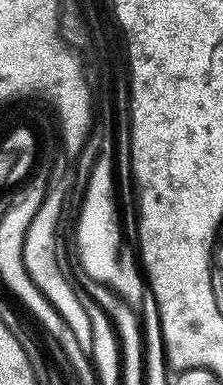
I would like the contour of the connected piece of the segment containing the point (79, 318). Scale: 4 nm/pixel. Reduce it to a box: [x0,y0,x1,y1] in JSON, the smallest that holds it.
[18,180,93,353]

